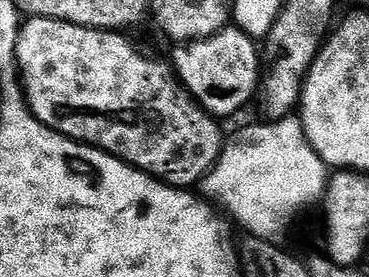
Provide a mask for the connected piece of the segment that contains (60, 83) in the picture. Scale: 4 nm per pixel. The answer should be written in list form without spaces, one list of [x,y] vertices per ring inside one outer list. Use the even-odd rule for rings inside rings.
[[[27,17],[20,25],[16,64],[18,72],[20,68],[19,79],[28,107],[45,126],[53,128],[55,132],[109,152],[174,188],[191,189],[196,186],[192,184],[199,185],[216,165],[216,159],[224,148],[226,136],[220,133],[221,121],[205,112],[190,96],[182,95],[181,87],[167,63],[159,64],[143,56],[124,36],[127,35],[102,32],[98,28],[71,24],[66,20]]]

